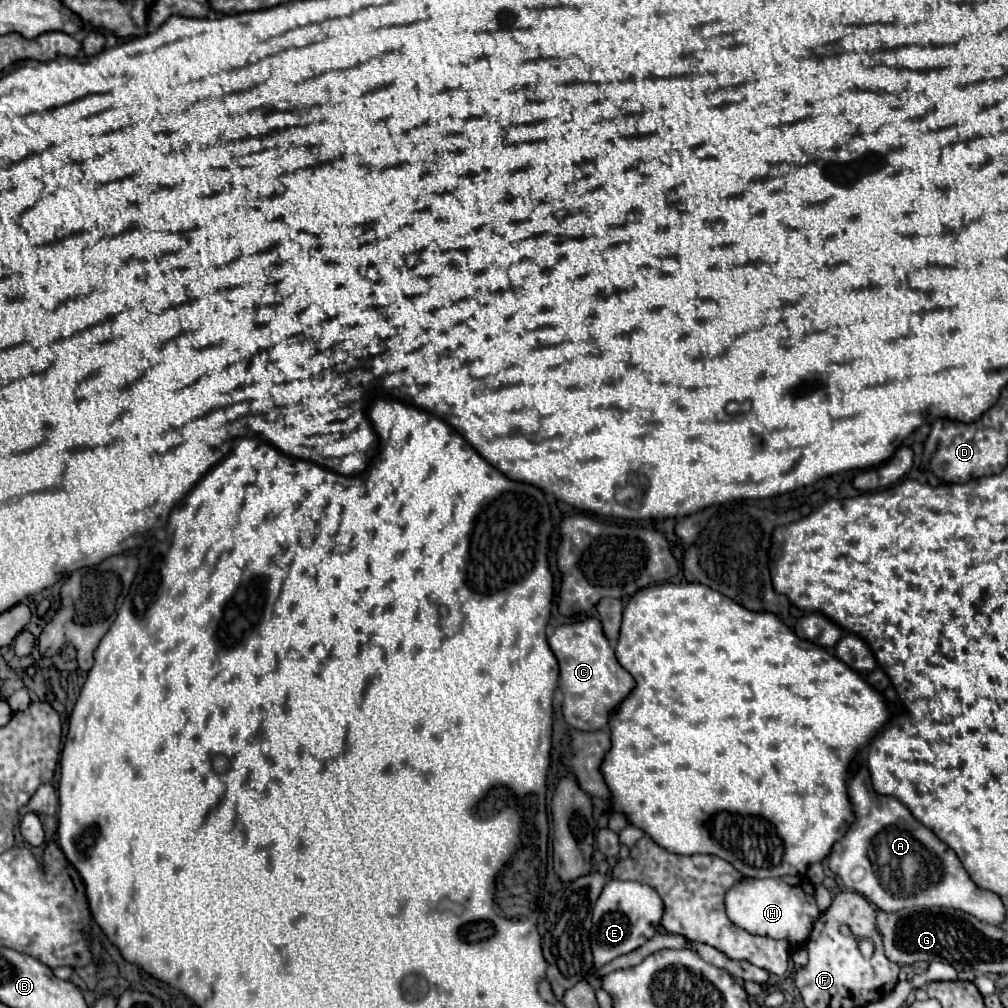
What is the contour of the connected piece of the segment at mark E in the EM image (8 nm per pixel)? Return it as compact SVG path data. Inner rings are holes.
M622 879L608 881L606 887L602 889L602 895L596 901L594 917L592 917L594 925L590 933L590 943L592 943L594 967L600 969L612 959L642 947L648 939L652 939L660 931L662 913L664 913L664 905L660 895L646 883L622 881ZM618 905L620 905L620 913L618 913Z

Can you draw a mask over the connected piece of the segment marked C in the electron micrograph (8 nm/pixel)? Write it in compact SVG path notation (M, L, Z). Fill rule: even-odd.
M586 617L576 623L560 625L548 637L548 645L560 665L560 691L564 695L564 721L578 731L598 731L608 723L608 715L634 689L632 675L620 667L614 649L602 633L596 617Z

